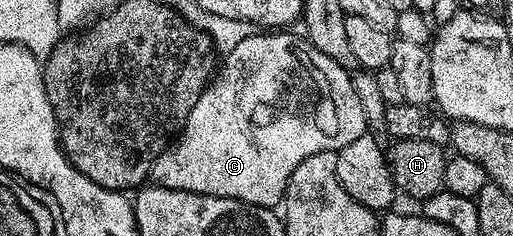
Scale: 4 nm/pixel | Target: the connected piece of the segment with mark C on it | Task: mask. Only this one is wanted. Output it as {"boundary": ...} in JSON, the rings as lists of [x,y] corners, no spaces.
{"boundary":[[[273,29],[268,33],[255,33],[247,37],[247,41],[239,41],[235,49],[224,52],[222,61],[216,68],[211,82],[205,88],[205,92],[195,101],[195,109],[185,118],[185,126],[181,128],[176,136],[175,142],[165,148],[165,152],[153,163],[151,179],[158,187],[167,189],[179,189],[180,191],[194,191],[200,195],[214,195],[217,199],[238,199],[244,203],[250,203],[256,207],[276,208],[282,202],[285,186],[289,183],[291,173],[295,173],[297,166],[307,157],[311,157],[320,151],[339,152],[343,145],[351,145],[355,137],[363,134],[363,120],[361,117],[361,106],[353,95],[352,86],[347,85],[346,68],[340,67],[327,53],[319,53],[315,45],[311,45],[308,39],[300,34],[288,35],[285,29]]]}

